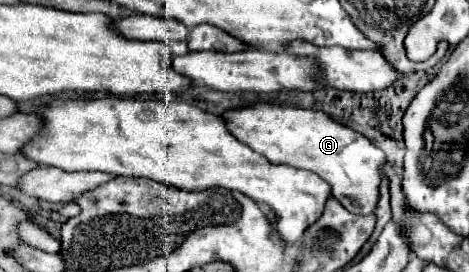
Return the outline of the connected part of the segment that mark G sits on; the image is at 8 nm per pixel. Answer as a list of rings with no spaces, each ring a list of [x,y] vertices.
[[[256,103],[250,107],[230,109],[222,115],[222,119],[238,141],[250,145],[272,163],[286,163],[318,173],[330,185],[332,197],[336,197],[350,213],[374,213],[386,157],[364,135],[332,121],[324,111],[294,105]]]

